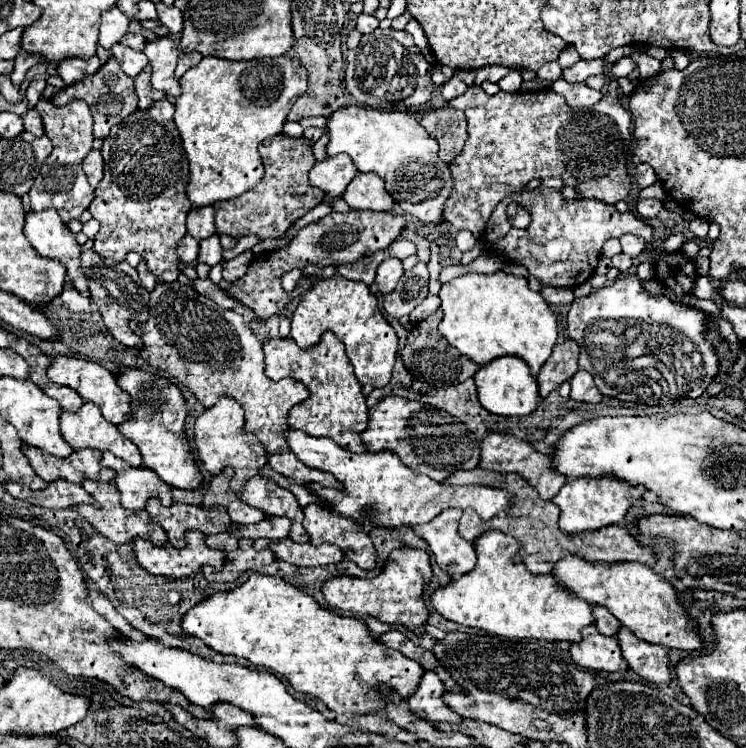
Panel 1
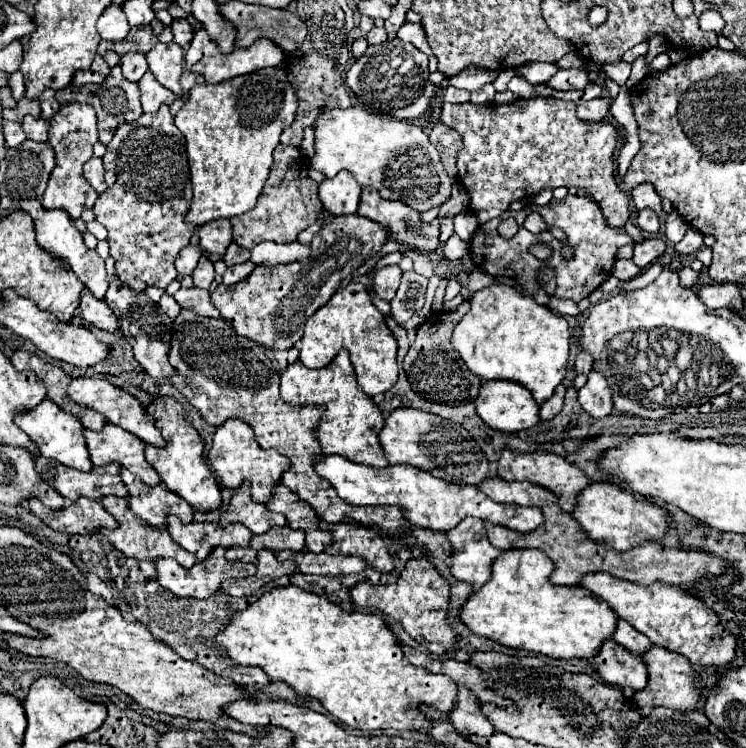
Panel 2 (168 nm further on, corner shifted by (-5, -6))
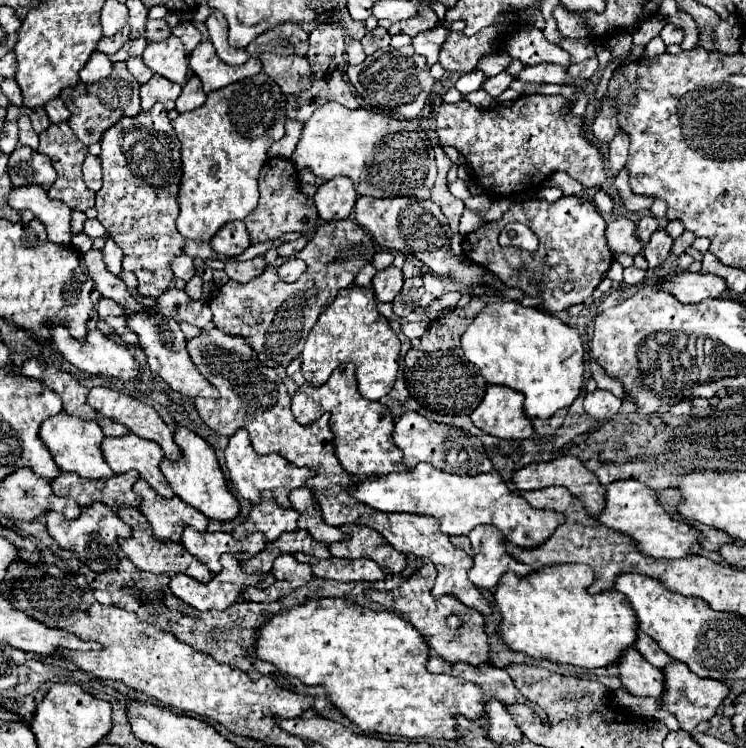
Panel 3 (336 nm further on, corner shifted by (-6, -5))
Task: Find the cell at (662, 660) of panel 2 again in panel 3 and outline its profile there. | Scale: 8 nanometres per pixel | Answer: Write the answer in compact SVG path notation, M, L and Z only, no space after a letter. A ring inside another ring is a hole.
M673 660L673 664L669 668L665 668L663 672L665 672L665 692L661 698L661 708L675 714L681 724L681 730L685 730L685 732L693 732L693 728L697 724L711 720L715 716L717 708L721 706L721 702L729 694L729 686L725 686L717 680L697 676L695 672L691 672L685 664L681 664L677 660Z

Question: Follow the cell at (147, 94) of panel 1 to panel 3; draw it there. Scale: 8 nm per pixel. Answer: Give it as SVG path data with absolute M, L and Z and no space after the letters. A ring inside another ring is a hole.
M153 74L153 78L141 86L141 108L149 110L155 102L161 102L165 110L173 110L179 94L181 94L181 84L173 84L167 78Z

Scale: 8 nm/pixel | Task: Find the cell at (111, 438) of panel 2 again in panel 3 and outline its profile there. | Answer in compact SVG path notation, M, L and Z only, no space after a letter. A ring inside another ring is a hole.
M127 434L123 438L105 438L103 456L115 474L137 470L157 494L161 494L163 498L175 496L159 470L159 464L165 456L159 444L139 438L135 434Z

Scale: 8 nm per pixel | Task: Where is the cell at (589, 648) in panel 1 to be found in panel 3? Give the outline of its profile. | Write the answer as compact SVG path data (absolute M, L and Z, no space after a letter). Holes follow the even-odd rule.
M629 648L623 654L619 670L625 690L631 692L633 696L653 696L657 700L663 696L665 690L663 670L651 666L635 648Z

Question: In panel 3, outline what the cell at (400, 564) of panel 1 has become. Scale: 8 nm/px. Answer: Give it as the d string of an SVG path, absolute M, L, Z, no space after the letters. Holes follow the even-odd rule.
M427 562L421 570L417 570L407 582L403 582L403 586L395 592L379 592L379 590L369 590L369 598L375 600L377 604L381 604L385 610L393 610L397 614L401 614L403 618L409 618L411 614L415 614L415 620L409 620L417 630L421 630L425 634L425 638L429 640L429 646L435 650L437 656L441 656L445 662L465 662L465 664L487 664L489 662L489 640L485 634L485 620L481 614L471 612L469 608L465 608L457 598L453 596L441 596L435 598L431 596L431 588L435 584L435 576L437 576L437 568ZM451 614L459 614L461 618L465 618L465 626L451 630L447 626L447 616Z

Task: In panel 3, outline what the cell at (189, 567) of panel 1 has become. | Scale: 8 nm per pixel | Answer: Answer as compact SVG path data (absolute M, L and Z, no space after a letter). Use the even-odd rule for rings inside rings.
M221 556L223 570L215 574L209 584L201 584L195 578L177 574L171 578L169 588L173 594L197 610L227 610L233 602L239 602L241 592L251 586L251 576L243 570L241 562L233 556Z

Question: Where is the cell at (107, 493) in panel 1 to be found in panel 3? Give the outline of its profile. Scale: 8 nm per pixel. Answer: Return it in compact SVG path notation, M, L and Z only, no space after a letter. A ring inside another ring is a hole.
M123 506L123 508L115 510L115 512L117 512L119 518L121 518L125 524L129 524L131 530L133 530L131 538L121 540L119 546L121 546L121 550L125 552L125 556L127 556L139 570L153 572L153 574L167 574L167 576L187 574L187 576L191 576L191 578L195 578L195 580L199 580L199 582L203 582L203 584L205 584L205 582L211 582L213 572L211 572L205 564L197 562L197 558L193 558L181 544L177 544L177 542L165 542L165 540L155 538L153 530L151 530L151 526L149 526L149 522L147 522L147 518L145 518L137 508L127 508L127 506Z

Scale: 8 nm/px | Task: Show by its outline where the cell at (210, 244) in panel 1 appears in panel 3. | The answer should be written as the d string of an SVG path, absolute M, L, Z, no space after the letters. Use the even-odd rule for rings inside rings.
M199 276L191 278L191 280L185 284L183 292L185 292L191 300L201 300L201 298L203 298L203 280L201 280Z

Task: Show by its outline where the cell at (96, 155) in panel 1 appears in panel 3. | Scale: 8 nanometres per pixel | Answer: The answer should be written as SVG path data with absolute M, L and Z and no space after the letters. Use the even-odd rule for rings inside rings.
M87 156L83 162L83 180L89 190L101 190L101 162L97 156Z

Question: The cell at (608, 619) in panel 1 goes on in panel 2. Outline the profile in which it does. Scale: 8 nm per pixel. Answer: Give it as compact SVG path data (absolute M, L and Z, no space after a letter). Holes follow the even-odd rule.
M618 619L618 627L616 627L612 639L636 655L640 655L648 647L652 647L652 643L644 635L640 635L636 629L632 629L628 623L624 623L624 619Z

